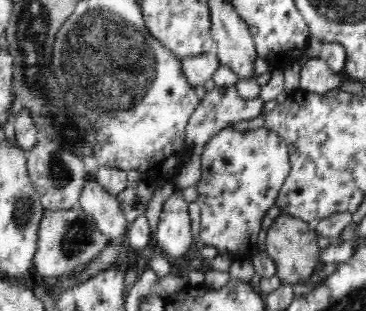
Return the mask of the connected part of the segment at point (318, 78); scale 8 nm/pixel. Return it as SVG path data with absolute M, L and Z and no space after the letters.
M309 56L306 64L300 68L300 87L311 94L327 94L339 88L341 76L332 71L319 56Z

